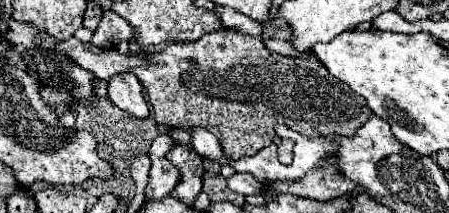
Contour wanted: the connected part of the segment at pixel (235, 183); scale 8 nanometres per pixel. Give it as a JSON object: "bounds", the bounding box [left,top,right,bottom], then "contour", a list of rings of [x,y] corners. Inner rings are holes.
{"bounds":[228,174,266,196],"contour":[[[234,174],[228,178],[228,188],[236,194],[250,196],[250,194],[262,194],[262,190],[266,188],[266,182],[254,180],[252,174]]]}

